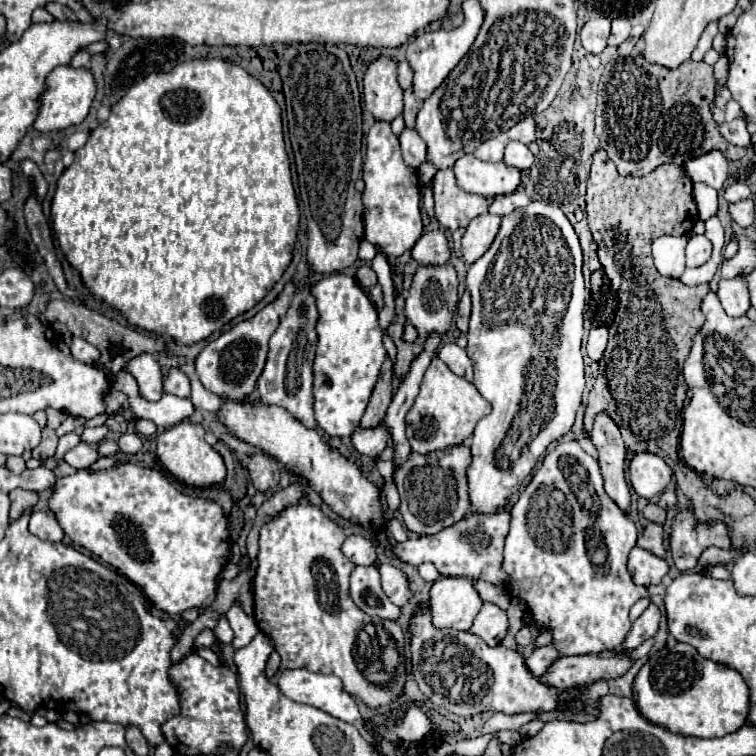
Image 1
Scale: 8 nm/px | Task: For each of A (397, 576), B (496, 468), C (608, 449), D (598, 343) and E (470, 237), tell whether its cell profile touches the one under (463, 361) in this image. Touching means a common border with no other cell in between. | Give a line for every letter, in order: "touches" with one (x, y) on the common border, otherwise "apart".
A: apart
B: touches (471, 363)
C: apart
D: apart
E: apart

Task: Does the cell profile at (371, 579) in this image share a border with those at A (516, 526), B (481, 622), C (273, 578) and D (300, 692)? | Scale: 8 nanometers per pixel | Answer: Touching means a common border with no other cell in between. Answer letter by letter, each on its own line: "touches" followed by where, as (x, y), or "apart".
A: apart
B: apart
C: touches (359, 607)
D: apart

